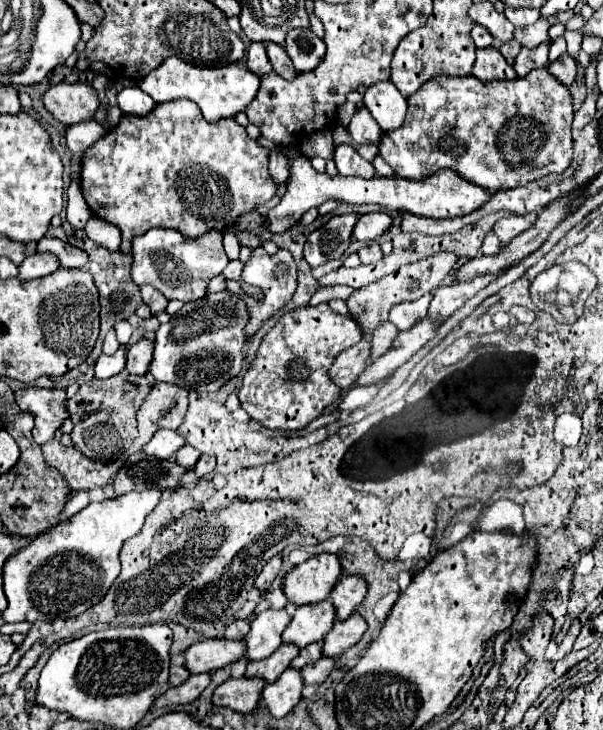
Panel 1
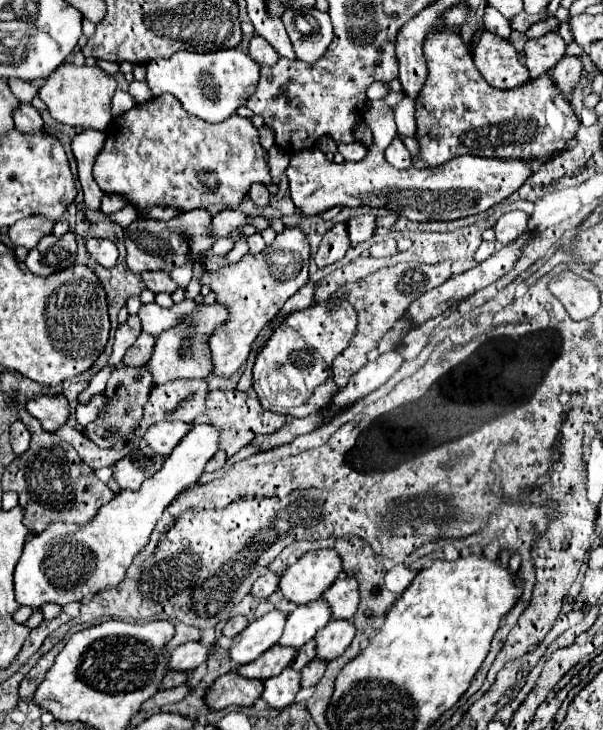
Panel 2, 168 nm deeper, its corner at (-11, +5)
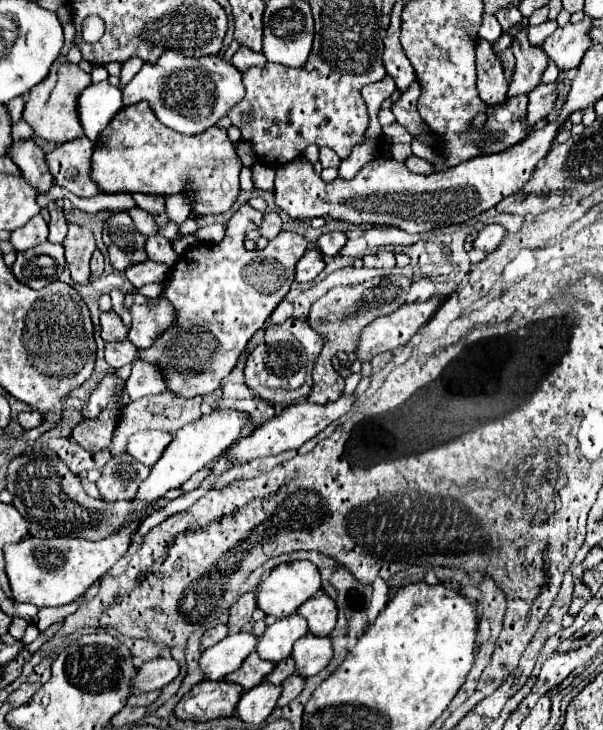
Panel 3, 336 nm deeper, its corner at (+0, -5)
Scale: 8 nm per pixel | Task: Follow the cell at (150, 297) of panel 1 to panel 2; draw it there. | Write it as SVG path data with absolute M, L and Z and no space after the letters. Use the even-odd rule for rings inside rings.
M144 271L142 281L152 293L160 293L160 291L174 293L178 289L176 283L170 279L170 275L164 273L164 271Z

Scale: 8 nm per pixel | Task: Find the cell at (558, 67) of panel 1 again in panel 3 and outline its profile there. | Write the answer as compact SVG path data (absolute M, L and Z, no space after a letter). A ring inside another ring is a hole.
M541 83L529 93L529 111L527 111L527 121L529 125L535 125L537 121L545 119L557 101L557 83Z

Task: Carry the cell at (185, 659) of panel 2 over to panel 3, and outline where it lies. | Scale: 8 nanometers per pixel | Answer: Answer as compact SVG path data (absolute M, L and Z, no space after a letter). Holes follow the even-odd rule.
M157 657L139 667L135 677L135 691L163 689L179 675L179 663L173 657Z

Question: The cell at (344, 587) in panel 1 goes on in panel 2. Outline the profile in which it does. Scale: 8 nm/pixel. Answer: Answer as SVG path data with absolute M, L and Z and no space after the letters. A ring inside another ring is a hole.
M338 575L338 579L324 591L322 599L330 605L334 619L352 619L358 609L358 585L346 575Z

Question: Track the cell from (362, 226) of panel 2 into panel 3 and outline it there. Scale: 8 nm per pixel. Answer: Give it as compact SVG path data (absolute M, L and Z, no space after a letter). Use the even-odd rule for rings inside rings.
M329 231L317 239L317 247L325 257L335 257L347 243L347 235L343 231Z

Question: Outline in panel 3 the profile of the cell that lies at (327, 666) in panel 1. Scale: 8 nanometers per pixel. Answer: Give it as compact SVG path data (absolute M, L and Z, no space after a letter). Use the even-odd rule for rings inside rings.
M293 673L289 679L283 681L283 693L281 693L281 699L279 699L279 707L287 705L289 701L293 701L305 687L305 679L297 673Z

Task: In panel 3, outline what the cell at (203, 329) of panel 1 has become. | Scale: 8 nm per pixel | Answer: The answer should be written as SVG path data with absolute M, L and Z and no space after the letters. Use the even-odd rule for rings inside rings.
M137 359L133 363L125 389L127 389L129 399L135 401L141 397L165 391L165 381L161 379L161 371L157 371L157 367L153 367L153 363L141 363L141 359Z

